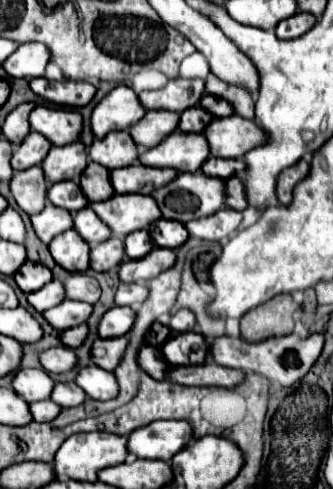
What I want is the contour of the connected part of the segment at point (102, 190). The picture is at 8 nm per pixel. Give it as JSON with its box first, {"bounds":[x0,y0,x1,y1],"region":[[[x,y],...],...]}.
{"bounds":[80,163,114,201],"region":[[[88,163],[80,177],[80,187],[88,201],[110,199],[114,195],[114,187],[110,187],[110,169],[98,163]]]}

